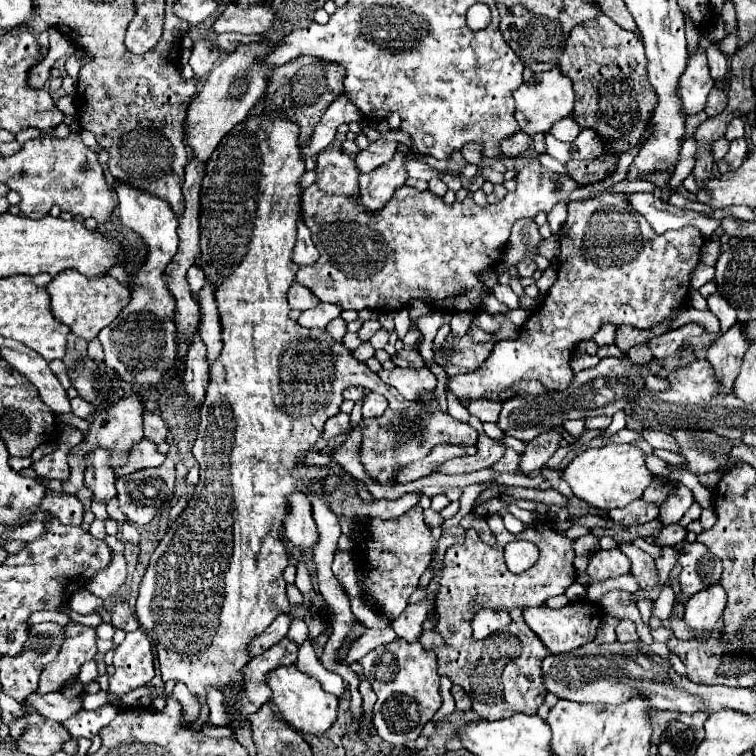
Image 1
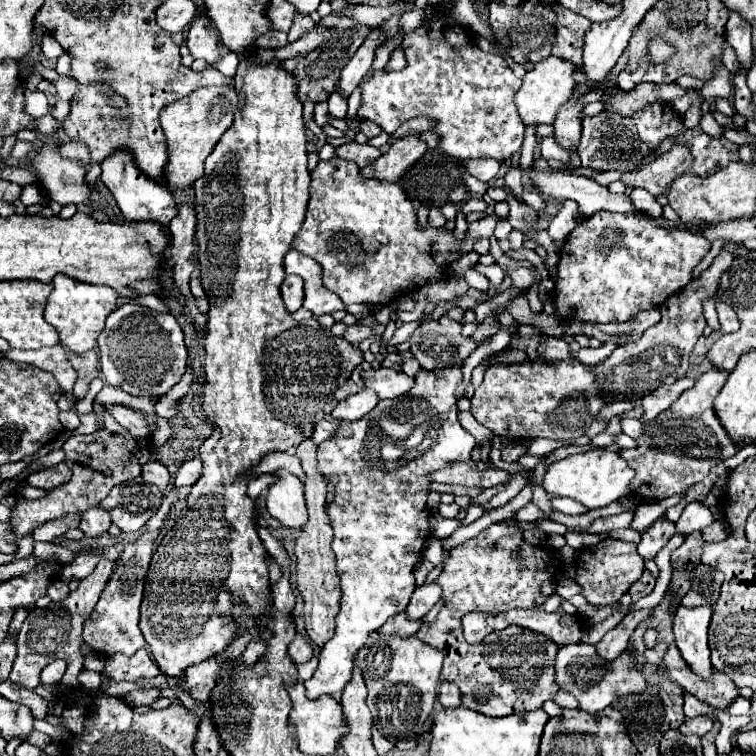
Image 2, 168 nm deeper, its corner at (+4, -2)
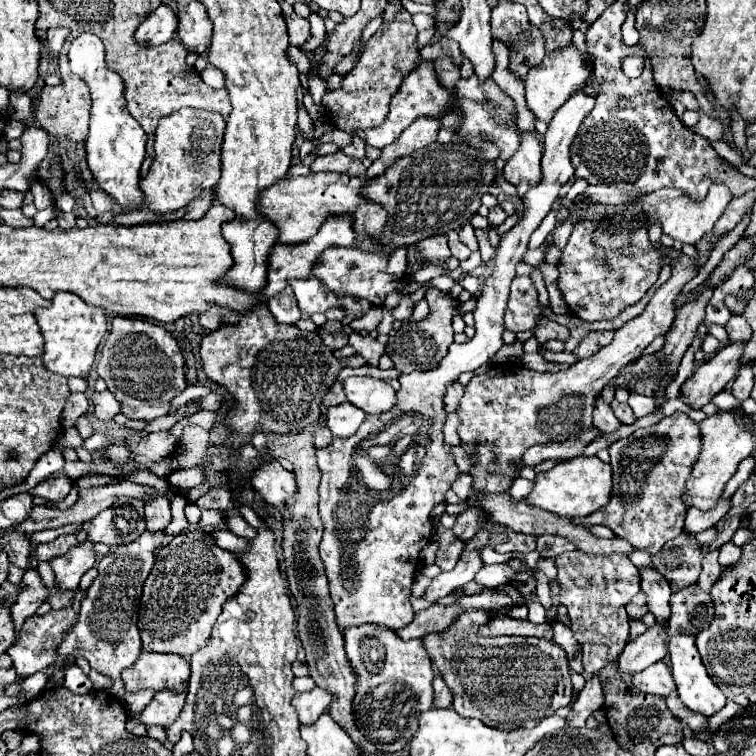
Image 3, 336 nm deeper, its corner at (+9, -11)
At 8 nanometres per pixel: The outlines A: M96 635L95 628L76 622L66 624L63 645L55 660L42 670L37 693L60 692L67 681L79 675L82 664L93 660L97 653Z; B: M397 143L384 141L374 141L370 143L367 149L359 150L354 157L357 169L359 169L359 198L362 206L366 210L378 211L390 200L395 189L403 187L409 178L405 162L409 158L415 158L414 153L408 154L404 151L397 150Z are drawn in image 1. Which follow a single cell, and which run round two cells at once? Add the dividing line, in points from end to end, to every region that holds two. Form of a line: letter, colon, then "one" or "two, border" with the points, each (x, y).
A: one
B: two, border (397, 150), (387, 161), (368, 172), (359, 174)

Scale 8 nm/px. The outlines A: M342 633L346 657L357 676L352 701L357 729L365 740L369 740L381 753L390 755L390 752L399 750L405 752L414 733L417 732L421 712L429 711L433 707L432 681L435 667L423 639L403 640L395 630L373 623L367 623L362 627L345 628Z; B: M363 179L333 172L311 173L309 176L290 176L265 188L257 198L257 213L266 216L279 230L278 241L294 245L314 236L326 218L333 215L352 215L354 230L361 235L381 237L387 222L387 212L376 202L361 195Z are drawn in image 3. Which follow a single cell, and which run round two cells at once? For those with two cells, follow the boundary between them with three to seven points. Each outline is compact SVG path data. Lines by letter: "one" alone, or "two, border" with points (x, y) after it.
A: one
B: one

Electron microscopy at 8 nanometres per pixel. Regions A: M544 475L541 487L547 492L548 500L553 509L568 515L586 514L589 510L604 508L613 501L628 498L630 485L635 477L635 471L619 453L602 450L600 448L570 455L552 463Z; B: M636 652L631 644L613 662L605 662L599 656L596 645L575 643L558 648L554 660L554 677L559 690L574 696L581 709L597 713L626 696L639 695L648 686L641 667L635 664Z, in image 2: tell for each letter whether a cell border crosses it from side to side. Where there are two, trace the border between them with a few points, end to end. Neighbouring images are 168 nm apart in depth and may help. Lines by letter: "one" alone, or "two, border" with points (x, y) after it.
A: two, border (547, 494), (552, 493), (559, 497), (574, 498), (588, 510)
B: one

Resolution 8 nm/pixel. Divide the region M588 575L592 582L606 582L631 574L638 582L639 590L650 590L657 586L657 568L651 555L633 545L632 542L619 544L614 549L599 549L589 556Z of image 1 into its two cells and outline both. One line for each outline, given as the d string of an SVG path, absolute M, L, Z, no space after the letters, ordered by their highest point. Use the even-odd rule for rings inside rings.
M632 542L619 544L621 549L631 562L630 574L635 582L638 582L639 590L650 590L657 586L657 568L651 555L633 545Z
M618 546L605 551L599 549L589 556L586 573L590 575L592 582L606 582L611 578L628 575L630 571L630 559Z

